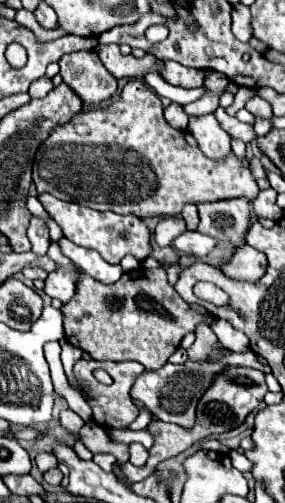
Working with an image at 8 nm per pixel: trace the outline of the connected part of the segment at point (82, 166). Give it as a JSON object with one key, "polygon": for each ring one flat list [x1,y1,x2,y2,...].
{"polygon":[[130,80,122,90,120,100,110,108,80,112,68,124,58,126,38,148,32,176,38,194,50,192,60,200,90,206,94,210,112,210,116,214,134,214,138,218,146,218,176,216,188,202,202,204,228,198,248,198,254,202,260,188,250,170,244,168,246,164,246,160,242,162,234,154,226,160,206,158,190,132,176,130,166,122,158,94,150,90,144,80]]}

